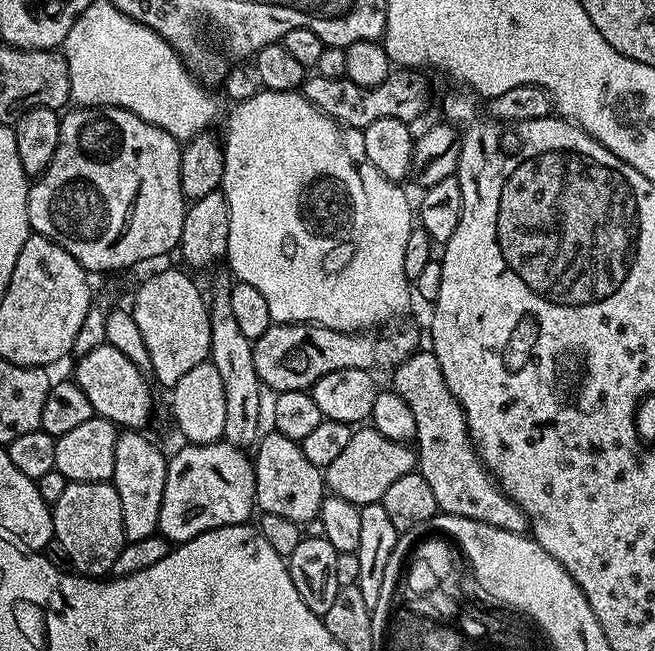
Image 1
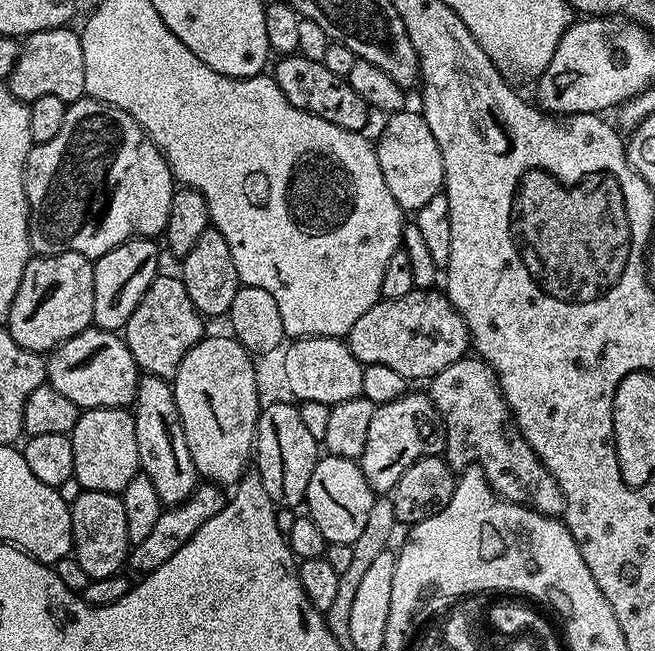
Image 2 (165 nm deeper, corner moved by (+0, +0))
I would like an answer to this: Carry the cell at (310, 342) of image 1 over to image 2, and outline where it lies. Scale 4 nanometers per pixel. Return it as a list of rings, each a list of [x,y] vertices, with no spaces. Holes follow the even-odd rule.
[[[417,288],[406,294],[406,298],[377,300],[374,306],[370,306],[370,310],[366,310],[366,314],[362,314],[362,318],[358,318],[358,322],[354,322],[346,337],[346,343],[360,364],[390,366],[390,370],[402,374],[402,378],[409,382],[431,381],[433,376],[446,370],[446,366],[464,359],[470,348],[466,322],[458,314],[458,310],[454,310],[447,295],[436,288]]]

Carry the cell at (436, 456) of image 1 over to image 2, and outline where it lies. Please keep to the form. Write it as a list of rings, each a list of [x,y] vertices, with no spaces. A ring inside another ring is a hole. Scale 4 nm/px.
[[[468,354],[464,359],[446,366],[446,370],[432,377],[430,395],[439,423],[444,423],[442,452],[449,468],[463,470],[478,467],[483,470],[492,491],[502,499],[521,504],[543,516],[563,517],[562,486],[554,482],[554,474],[546,470],[538,454],[534,454],[526,438],[510,419],[508,403],[500,393],[496,375],[485,360]]]

